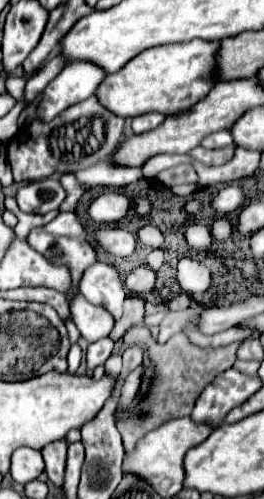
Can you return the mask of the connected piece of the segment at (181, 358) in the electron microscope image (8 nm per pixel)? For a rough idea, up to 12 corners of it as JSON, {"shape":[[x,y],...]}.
{"shape":[[185,334],[147,338],[157,374],[139,410],[121,416],[125,450],[189,416],[239,342],[193,346]]}

